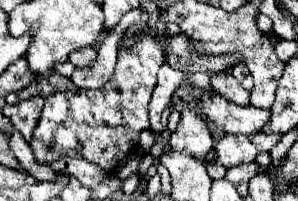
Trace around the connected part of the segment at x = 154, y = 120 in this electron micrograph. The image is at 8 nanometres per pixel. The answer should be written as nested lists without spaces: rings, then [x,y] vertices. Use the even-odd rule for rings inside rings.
[[[162,66],[158,72],[158,84],[154,88],[152,100],[150,100],[150,126],[154,132],[162,132],[164,126],[160,124],[160,114],[168,106],[174,90],[186,80],[184,72],[178,72],[170,66]]]

